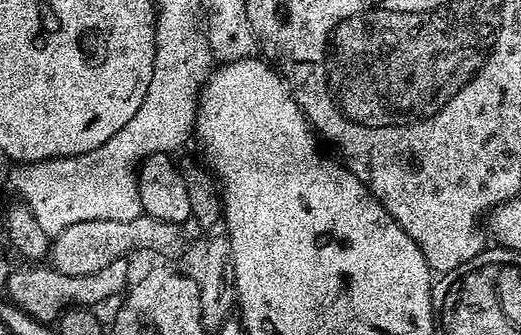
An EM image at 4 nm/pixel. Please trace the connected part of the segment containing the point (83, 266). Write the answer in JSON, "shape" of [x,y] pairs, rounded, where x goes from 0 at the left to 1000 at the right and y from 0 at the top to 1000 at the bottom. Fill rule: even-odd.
{"shape":[[[271,639],[255,660],[148,660],[148,672],[132,672],[115,701],[104,704],[94,764],[96,794],[125,815],[132,827],[163,827],[202,803],[202,791],[217,791],[217,779],[244,773],[257,749],[292,749],[298,761],[315,761],[321,773],[344,773],[363,725],[349,675],[324,660],[301,660],[301,648]]]}

